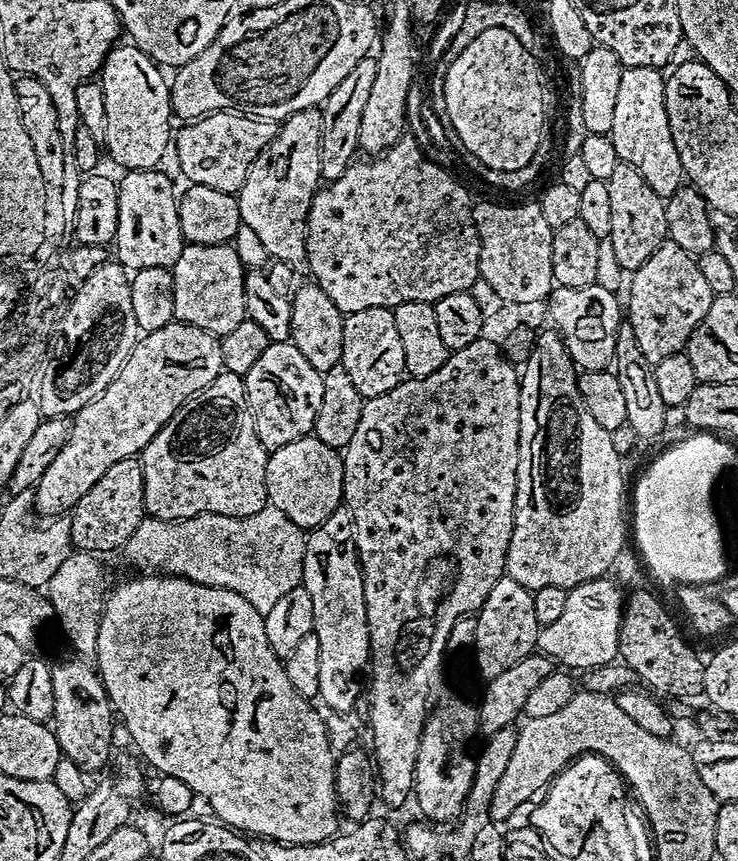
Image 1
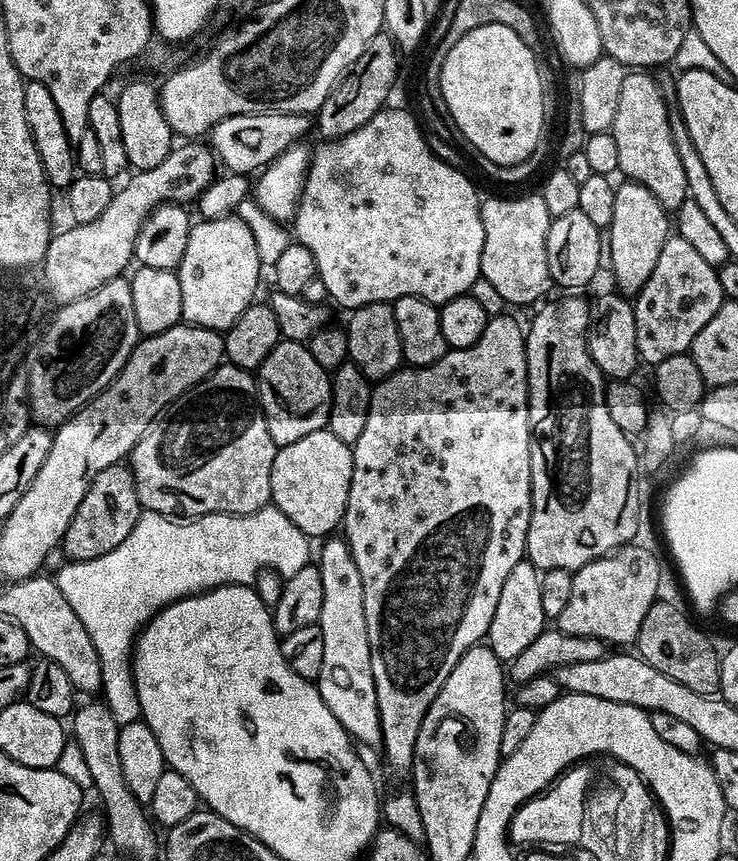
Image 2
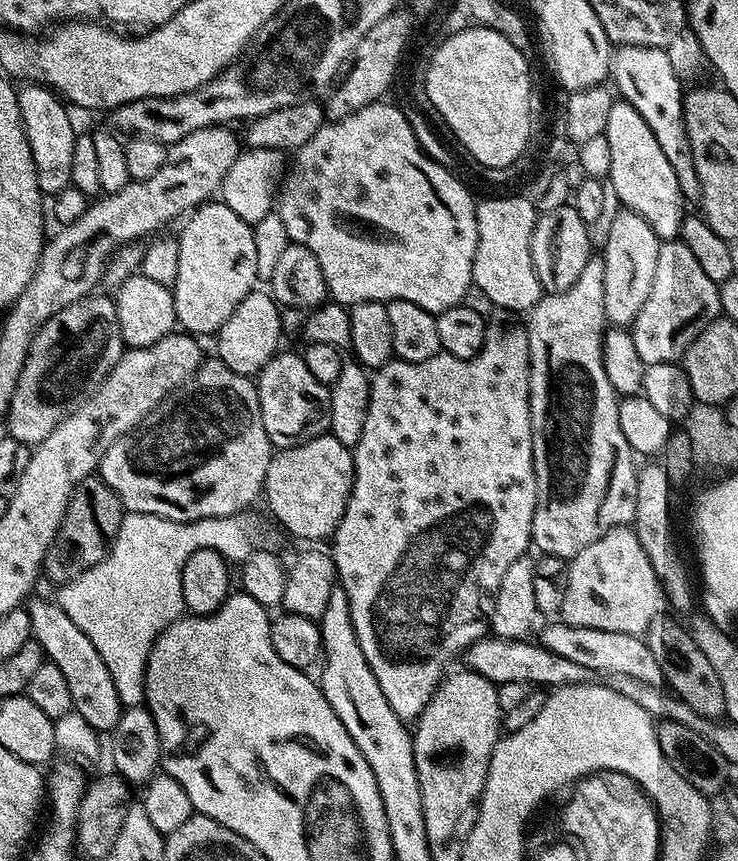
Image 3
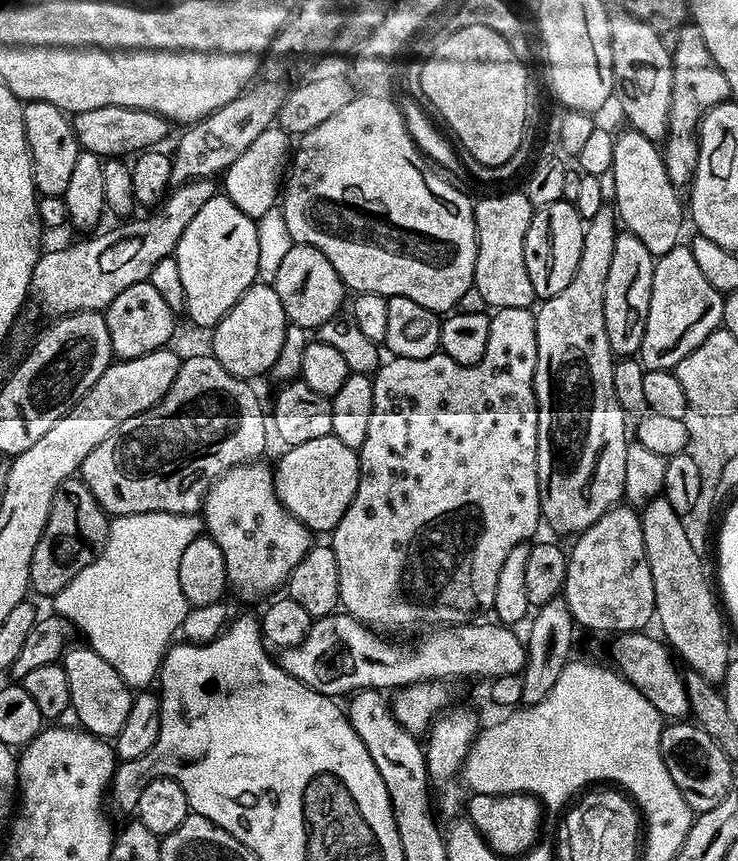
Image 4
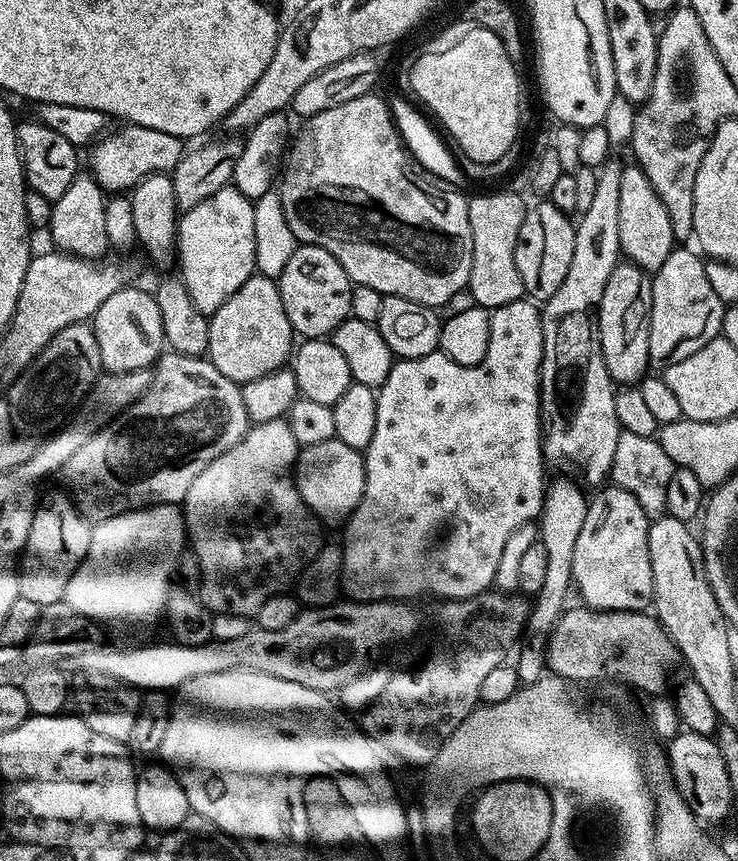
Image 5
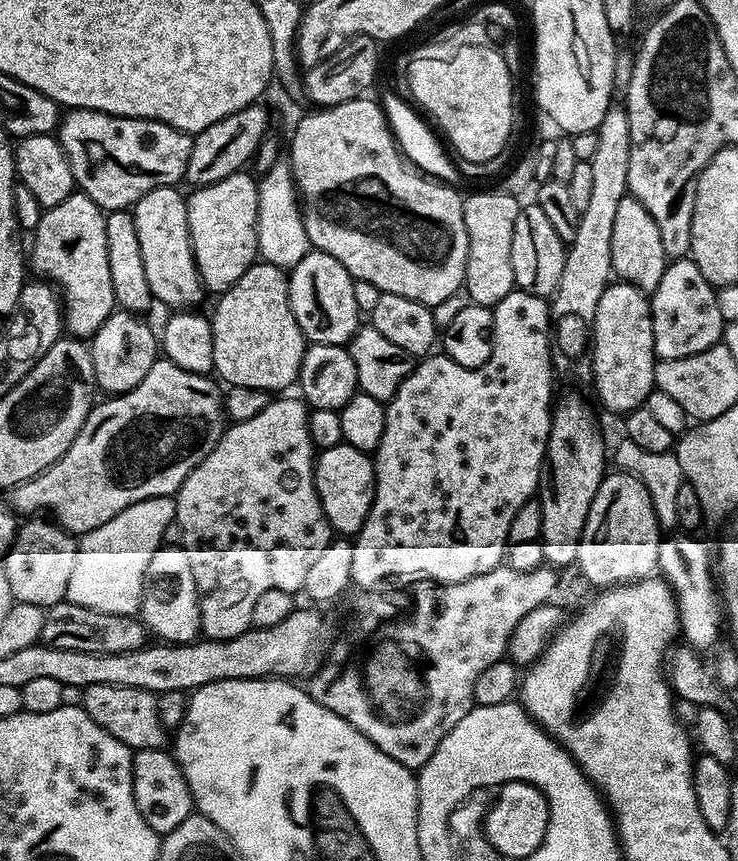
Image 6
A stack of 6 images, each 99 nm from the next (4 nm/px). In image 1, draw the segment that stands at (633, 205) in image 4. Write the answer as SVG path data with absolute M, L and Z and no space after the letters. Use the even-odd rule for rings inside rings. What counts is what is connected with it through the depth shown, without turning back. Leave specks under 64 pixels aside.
M650 66L625 68L622 86L618 94L618 110L614 114L614 126L610 133L614 150L618 150L621 164L634 166L658 195L670 197L685 183L682 158L678 158L678 146L674 146L674 134L670 134L670 118L666 118L665 73Z

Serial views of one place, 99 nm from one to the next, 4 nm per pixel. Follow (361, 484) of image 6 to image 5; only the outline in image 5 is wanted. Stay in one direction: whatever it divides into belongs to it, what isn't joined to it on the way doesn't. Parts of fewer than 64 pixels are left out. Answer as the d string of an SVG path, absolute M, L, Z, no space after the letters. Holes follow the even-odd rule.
M338 439L318 442L318 446L301 448L300 455L296 458L294 475L302 502L312 511L317 521L325 525L328 523L340 526L347 521L362 498L366 482L361 449L346 446L346 442Z

